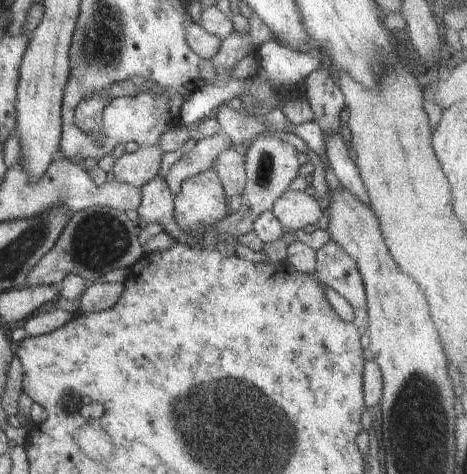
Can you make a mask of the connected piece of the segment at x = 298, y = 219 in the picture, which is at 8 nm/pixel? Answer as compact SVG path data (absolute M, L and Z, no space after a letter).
M290 190L273 202L272 210L286 232L295 232L314 228L324 216L324 206L320 200L305 191Z

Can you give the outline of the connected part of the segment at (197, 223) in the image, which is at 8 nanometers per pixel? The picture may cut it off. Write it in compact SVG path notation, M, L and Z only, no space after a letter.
M213 168L184 180L180 192L173 196L174 222L182 230L211 229L228 214L230 214L228 198Z

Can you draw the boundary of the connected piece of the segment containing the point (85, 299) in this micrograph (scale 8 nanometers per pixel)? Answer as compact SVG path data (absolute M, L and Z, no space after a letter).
M91 283L78 300L77 313L100 312L112 308L124 292L122 283Z

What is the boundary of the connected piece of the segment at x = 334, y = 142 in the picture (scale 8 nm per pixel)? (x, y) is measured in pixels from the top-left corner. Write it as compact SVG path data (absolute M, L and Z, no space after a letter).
M340 130L334 132L332 136L323 137L330 166L334 170L334 174L340 181L340 184L352 196L356 196L356 200L360 200L364 206L371 208L370 199L368 198L366 188L364 188L358 167L348 154L348 143L341 135Z

